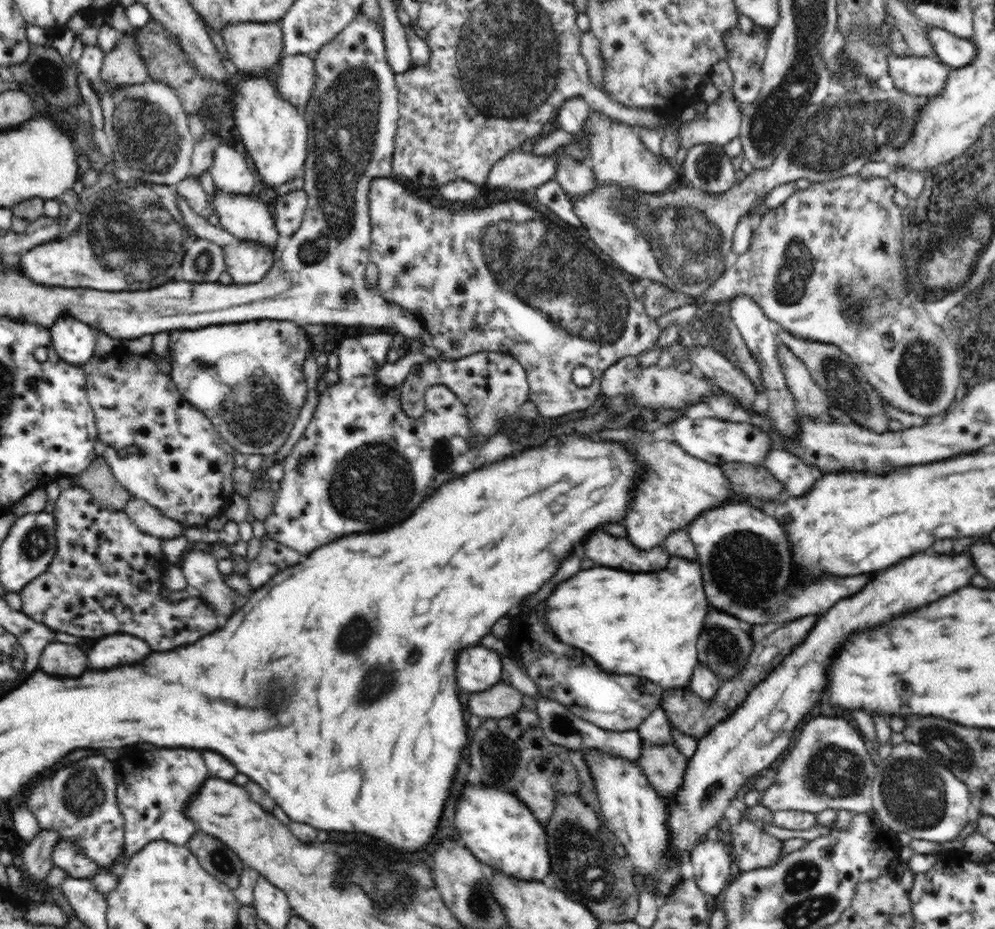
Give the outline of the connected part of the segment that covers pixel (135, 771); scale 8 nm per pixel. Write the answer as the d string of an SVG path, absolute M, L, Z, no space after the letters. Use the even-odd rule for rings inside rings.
M158 747L158 750L144 752L137 760L134 765L119 762L115 769L116 798L125 820L123 851L110 868L115 872L119 872L126 860L149 842L167 840L172 844L186 845L198 830L194 821L186 815L186 806L208 778L202 754L198 750Z

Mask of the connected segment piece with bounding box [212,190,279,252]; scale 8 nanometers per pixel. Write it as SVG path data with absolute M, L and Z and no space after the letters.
M217 190L212 207L220 226L232 236L260 243L275 252L279 234L266 204L250 195L233 196Z

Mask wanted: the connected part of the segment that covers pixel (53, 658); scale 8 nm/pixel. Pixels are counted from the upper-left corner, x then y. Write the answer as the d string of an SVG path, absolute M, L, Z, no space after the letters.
M54 641L44 647L39 660L39 669L44 673L70 672L70 676L80 676L86 670L83 649L60 641Z

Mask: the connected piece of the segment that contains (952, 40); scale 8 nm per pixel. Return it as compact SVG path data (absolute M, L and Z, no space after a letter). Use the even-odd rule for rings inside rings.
M927 28L927 37L932 42L936 56L950 68L960 68L971 63L976 56L976 45L971 40L957 37L947 30Z

